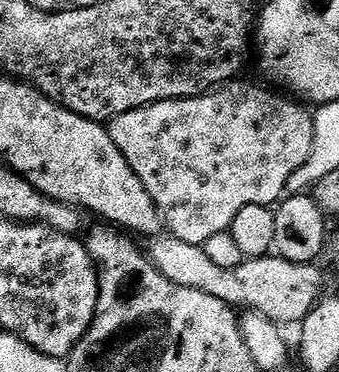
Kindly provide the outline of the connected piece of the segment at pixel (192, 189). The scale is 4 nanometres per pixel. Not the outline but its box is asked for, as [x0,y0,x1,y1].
[109,81,315,247]

